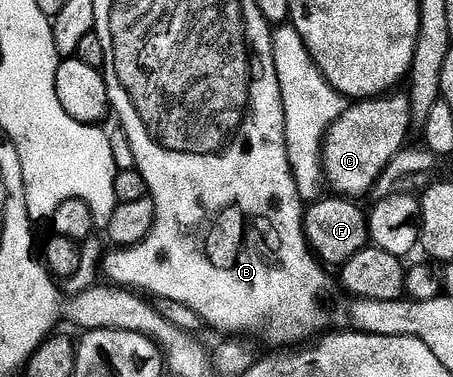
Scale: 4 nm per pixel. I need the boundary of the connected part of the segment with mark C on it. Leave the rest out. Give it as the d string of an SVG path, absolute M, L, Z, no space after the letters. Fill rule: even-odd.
M393 95L391 97L392 104L387 104L387 99L376 98L371 102L356 102L347 109L347 118L341 118L328 129L328 135L324 143L324 151L322 159L324 161L324 178L327 187L331 189L335 195L341 198L360 198L356 196L367 197L371 193L372 188L376 184L376 180L383 173L384 168L398 153L405 149L409 143L408 131L414 128L412 123L412 107L408 101L407 95ZM348 119L360 120L360 132L356 128L352 128L352 124Z

